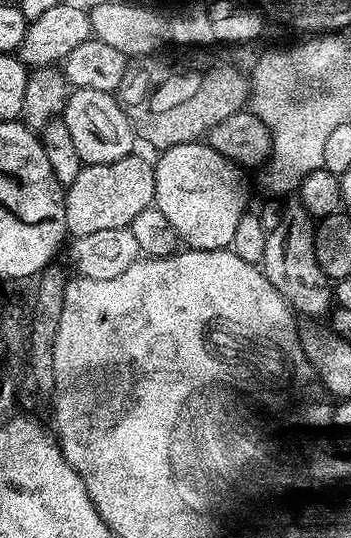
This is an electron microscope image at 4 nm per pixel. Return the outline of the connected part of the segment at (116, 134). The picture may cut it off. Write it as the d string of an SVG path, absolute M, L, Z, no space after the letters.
M75 89L68 94L62 121L77 145L77 153L84 164L112 163L136 150L137 136L129 117L123 112L123 104L112 93L101 93L97 89Z

